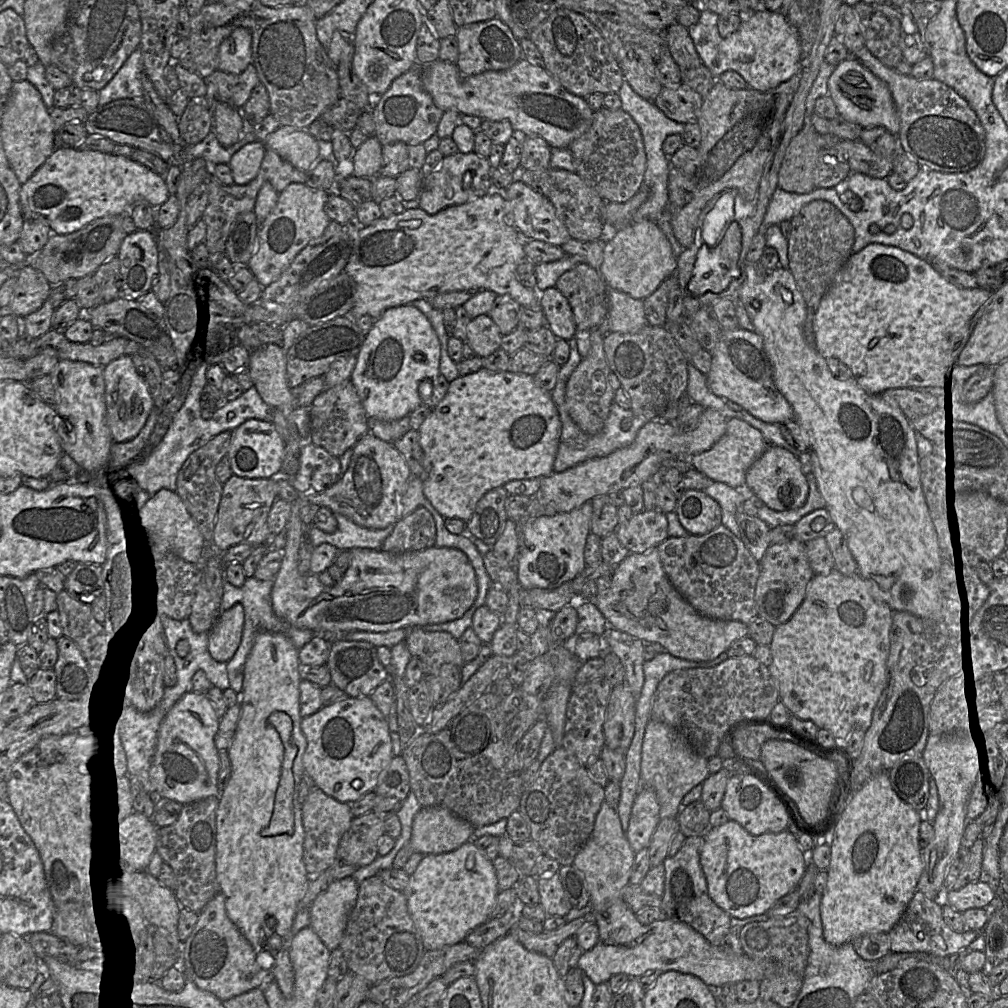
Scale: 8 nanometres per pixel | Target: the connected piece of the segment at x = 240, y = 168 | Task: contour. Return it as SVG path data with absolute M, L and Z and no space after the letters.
M255 140L240 148L229 162L234 184L245 185L258 174L267 147L264 142Z

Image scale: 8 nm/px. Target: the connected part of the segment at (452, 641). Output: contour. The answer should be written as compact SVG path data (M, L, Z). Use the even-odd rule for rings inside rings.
M412 627L409 629L405 643L412 657L417 657L421 661L424 676L437 674L440 667L446 663L452 663L460 667L465 663L458 639L454 638L448 632L431 632L423 630L422 627Z

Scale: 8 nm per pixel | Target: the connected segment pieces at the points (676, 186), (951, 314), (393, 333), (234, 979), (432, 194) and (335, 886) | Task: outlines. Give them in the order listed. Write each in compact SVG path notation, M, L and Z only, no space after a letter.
M801 70L789 80L765 92L750 87L732 89L717 80L703 99L696 120L701 132L698 157L682 168L670 165L668 174L667 210L671 216L673 234L684 249L692 244L698 218L716 195L735 190L741 196L742 204L734 204L734 209L743 215L750 214L764 165L777 141L800 79Z
M870 243L857 253L852 253L836 274L833 282L821 298L813 319L813 341L824 358L835 357L842 361L864 391L880 395L889 388L943 386L959 367L960 357L981 317L981 310L989 298L992 287L963 287L949 282L941 276L932 265L916 255L895 246Z
M412 305L388 308L382 316L375 320L370 332L366 335L357 357L357 363L350 381L355 387L368 418L382 421L394 421L409 416L422 404L419 385L423 380L438 378L440 342L427 317Z
M219 892L199 913L198 921L183 943L181 967L186 978L198 988L211 992L222 1002L232 997L262 987L271 978L271 969L262 968L251 943L229 919L226 898Z
M457 152L444 156L440 165L430 174L424 176L423 188L418 196L419 207L428 214L435 214L442 209L460 205L469 200L489 193L492 167L487 158L474 153Z
M351 876L336 880L315 898L309 908L310 928L330 951L340 946L358 890L359 884Z

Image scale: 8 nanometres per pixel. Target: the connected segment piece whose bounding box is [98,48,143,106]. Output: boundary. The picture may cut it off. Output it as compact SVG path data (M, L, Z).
M137 48L117 71L109 83L98 91L98 106L118 99L135 99L143 96L143 57Z

